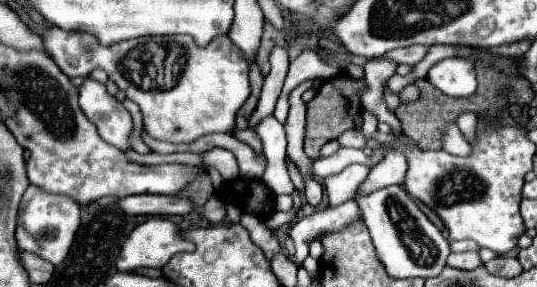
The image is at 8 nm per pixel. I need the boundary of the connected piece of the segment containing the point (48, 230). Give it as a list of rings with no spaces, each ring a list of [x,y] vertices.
[[[30,185],[22,197],[16,241],[19,249],[36,253],[42,259],[50,261],[52,265],[58,265],[68,255],[78,225],[80,225],[80,205],[72,201],[72,197],[62,193],[48,193],[36,185]]]

